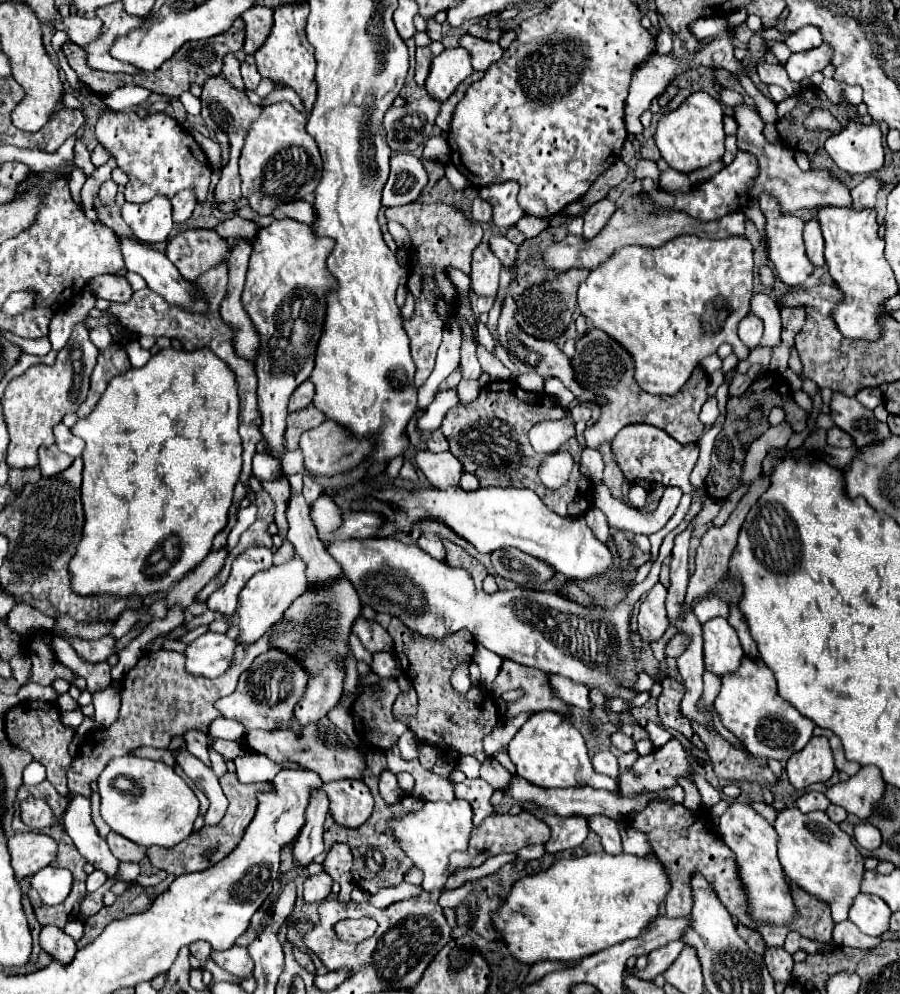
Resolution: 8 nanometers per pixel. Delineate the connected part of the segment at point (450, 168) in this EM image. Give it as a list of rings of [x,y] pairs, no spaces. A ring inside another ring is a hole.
[[[453,164],[446,166],[445,176],[455,190],[464,190],[469,186],[469,181]]]

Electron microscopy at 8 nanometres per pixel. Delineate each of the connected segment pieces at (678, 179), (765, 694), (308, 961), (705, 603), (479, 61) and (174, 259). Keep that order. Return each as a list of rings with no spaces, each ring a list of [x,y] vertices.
[[[667,169],[661,173],[661,181],[659,181],[661,189],[671,189],[671,191],[687,191],[691,189],[691,181],[685,173],[679,173],[675,169]]]
[[[745,657],[741,663],[741,671],[721,677],[721,683],[721,693],[715,699],[715,711],[721,723],[737,739],[743,741],[751,755],[787,763],[793,753],[801,751],[809,743],[815,723],[779,697],[773,671],[765,665],[763,659]]]
[[[293,947],[293,955],[295,955],[295,959],[299,961],[299,965],[301,965],[301,967],[309,969],[309,971],[315,975],[315,965],[313,965],[313,959],[311,959],[311,955],[309,955],[309,953],[301,951],[299,947]]]
[[[707,595],[697,605],[693,605],[693,613],[701,623],[705,623],[717,615],[727,617],[727,601],[721,599],[719,595]]]
[[[463,35],[461,45],[473,55],[473,69],[475,71],[487,71],[491,63],[499,61],[505,53],[505,49],[499,43],[491,43],[473,35]]]
[[[187,229],[169,239],[167,257],[189,281],[225,261],[229,245],[211,229]]]

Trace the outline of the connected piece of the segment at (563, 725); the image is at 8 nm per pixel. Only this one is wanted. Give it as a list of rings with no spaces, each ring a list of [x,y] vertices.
[[[555,711],[533,713],[527,723],[517,731],[509,741],[507,753],[517,767],[517,775],[539,787],[573,787],[573,785],[591,785],[597,789],[617,789],[617,781],[595,773],[591,759],[587,755],[587,745],[581,733]]]

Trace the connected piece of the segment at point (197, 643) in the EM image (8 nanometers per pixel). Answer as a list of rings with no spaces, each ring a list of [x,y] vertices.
[[[207,631],[205,635],[197,637],[187,645],[185,667],[191,675],[217,677],[223,675],[231,665],[233,651],[235,651],[235,641],[231,641],[227,635]]]

